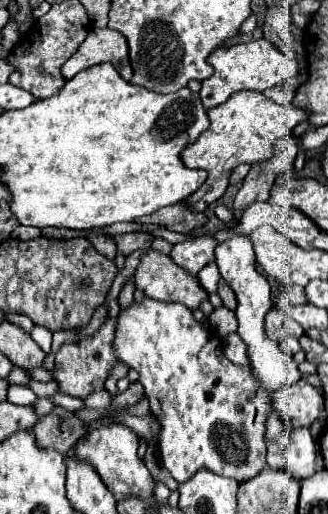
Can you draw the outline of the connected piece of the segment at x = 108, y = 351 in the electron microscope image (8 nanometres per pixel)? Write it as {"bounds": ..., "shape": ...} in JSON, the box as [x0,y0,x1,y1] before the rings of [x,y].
{"bounds":[52,320,118,398],"shape":[[[106,320],[106,324],[100,326],[98,332],[94,332],[88,338],[82,338],[78,342],[64,342],[58,352],[56,352],[56,366],[54,366],[54,376],[52,380],[58,382],[58,390],[62,394],[70,394],[74,398],[88,398],[92,392],[100,392],[104,390],[104,382],[110,376],[112,366],[118,362],[116,354],[114,354],[114,332],[116,332],[116,324],[112,324],[114,320]]]}

